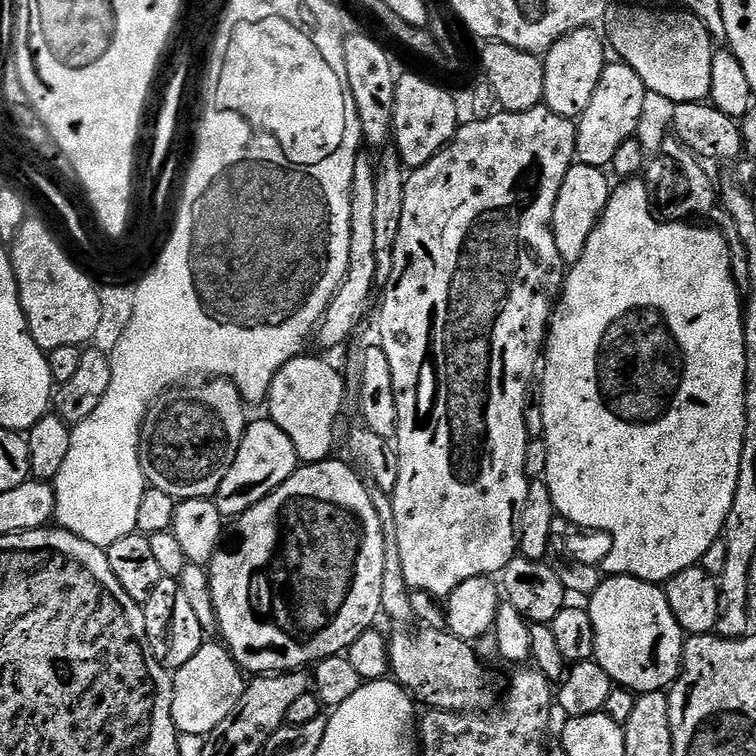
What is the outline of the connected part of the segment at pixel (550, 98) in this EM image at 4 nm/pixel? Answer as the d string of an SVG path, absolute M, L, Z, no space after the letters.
M579 28L560 39L554 47L548 49L543 57L546 74L546 90L544 104L554 114L565 116L575 121L590 106L590 98L594 98L594 90L598 90L598 82L602 78L602 70L606 63L606 44L599 31L592 28Z

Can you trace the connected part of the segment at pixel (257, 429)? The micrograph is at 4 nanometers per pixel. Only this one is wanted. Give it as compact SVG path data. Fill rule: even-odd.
M261 418L253 419L248 427L244 429L244 437L238 446L238 454L234 458L234 466L230 466L230 474L222 478L222 486L218 486L215 494L216 505L218 510L225 518L235 518L258 502L266 498L286 478L293 476L297 470L298 461L294 442L278 430L278 426L272 420Z

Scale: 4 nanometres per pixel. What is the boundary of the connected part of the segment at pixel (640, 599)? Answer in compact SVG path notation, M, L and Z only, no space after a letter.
M608 576L601 579L586 607L590 622L594 622L594 659L610 674L613 685L637 694L671 689L684 661L686 634L678 626L661 585L633 576Z

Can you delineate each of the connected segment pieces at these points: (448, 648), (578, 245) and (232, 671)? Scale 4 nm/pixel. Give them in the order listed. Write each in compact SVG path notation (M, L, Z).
M421 627L420 633L408 631L412 630L391 633L390 672L396 683L407 688L417 701L425 700L432 710L479 714L487 713L497 703L498 697L492 693L488 676L469 641L439 628Z
M579 162L573 163L572 168L566 170L566 178L562 178L562 190L558 190L558 202L554 202L554 218L552 219L554 242L558 246L558 254L565 266L576 264L578 258L582 258L582 250L586 250L586 242L590 242L590 234L606 210L606 202L612 197L613 190L613 185L608 184L608 180L610 181L610 176L605 169L586 166Z
M205 642L198 654L186 662L186 666L175 669L172 676L172 721L180 736L198 734L207 738L238 706L246 683L245 673L223 643Z

